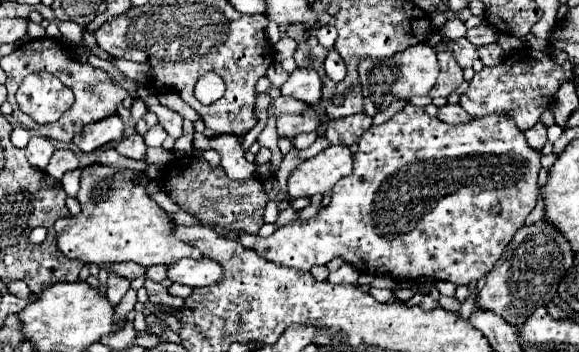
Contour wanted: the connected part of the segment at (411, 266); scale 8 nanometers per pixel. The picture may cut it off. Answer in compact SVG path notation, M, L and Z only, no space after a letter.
M407 105L403 111L399 111L397 115L393 115L387 123L377 125L377 127L369 127L361 135L359 149L355 153L353 173L349 177L343 177L333 187L331 203L327 207L323 207L311 221L301 223L301 221L295 219L293 223L277 229L269 237L261 237L261 235L251 235L251 233L237 231L237 241L241 245L249 247L249 249L255 249L267 261L273 261L273 263L285 265L285 267L293 267L293 269L299 269L299 271L309 271L313 265L325 265L333 257L343 257L343 261L351 263L361 273L389 275L389 277L401 279L401 281L411 281L411 279L427 277L427 279L451 281L455 285L467 285L469 281L481 279L485 273L489 273L493 269L495 261L501 257L501 253L505 251L507 243L513 239L515 231L525 223L527 215L533 211L533 207L537 203L537 195L539 195L539 187L537 187L537 173L541 169L539 159L541 159L541 153L537 153L535 149L531 149L527 145L523 131L519 131L517 125L511 119L507 119L505 115L489 115L489 117L483 117L483 119L473 119L471 123L465 123L465 125L449 125L449 123L439 121L437 117L429 117L423 107Z

